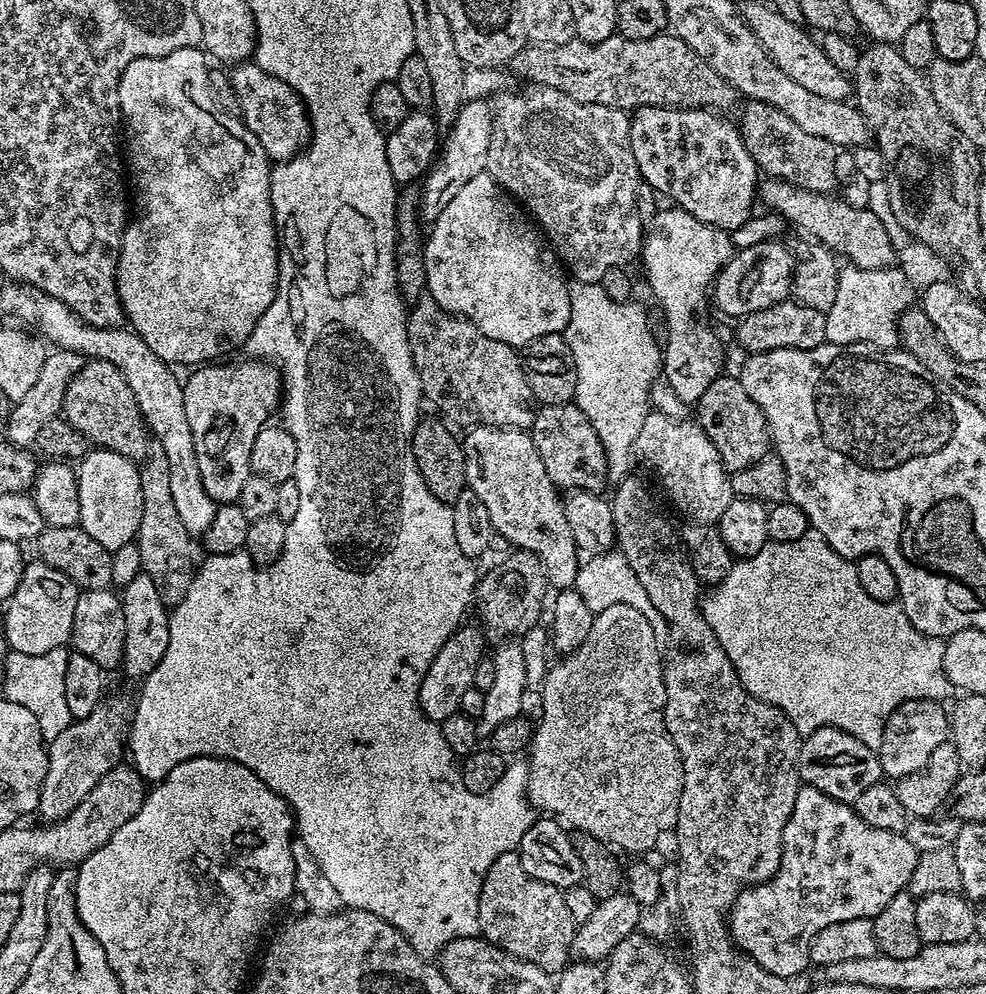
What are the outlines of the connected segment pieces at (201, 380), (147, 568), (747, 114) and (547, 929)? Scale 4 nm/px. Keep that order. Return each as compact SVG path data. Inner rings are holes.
M244 358L241 364L209 362L197 367L183 381L186 422L194 434L194 450L202 484L217 505L235 504L252 471L254 438L269 423L272 411L282 404L282 377L275 364Z
M158 447L149 451L148 458L141 463L140 476L143 496L143 514L136 545L139 550L141 571L157 586L162 602L169 608L175 607L186 596L190 582L195 576L197 543L182 526L178 510L171 497L170 465L166 454Z
M748 100L745 105L744 117L738 120L738 127L746 150L750 150L761 173L768 172L764 174L811 192L831 193L835 189L832 187L836 184L836 145L821 136L808 134L790 114L762 100Z
M519 851L494 858L482 882L478 898L480 936L497 944L504 952L530 962L549 974L559 974L570 963L577 922L570 918L563 891L546 882L538 882L522 870Z

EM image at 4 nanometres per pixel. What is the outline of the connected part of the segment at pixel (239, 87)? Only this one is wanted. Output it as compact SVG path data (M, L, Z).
M255 61L237 63L230 76L232 88L238 98L242 121L262 143L273 163L284 163L299 155L311 143L312 126L304 100L280 78L266 73Z

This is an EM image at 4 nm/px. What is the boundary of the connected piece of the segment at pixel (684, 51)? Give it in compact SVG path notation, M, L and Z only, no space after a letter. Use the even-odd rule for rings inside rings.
M615 34L605 41L591 44L579 39L565 44L532 44L516 55L514 67L532 80L533 85L553 88L578 102L635 110L637 108L706 108L724 110L735 100L738 93L727 80L718 75L685 40L675 34L661 34L645 40L631 40Z

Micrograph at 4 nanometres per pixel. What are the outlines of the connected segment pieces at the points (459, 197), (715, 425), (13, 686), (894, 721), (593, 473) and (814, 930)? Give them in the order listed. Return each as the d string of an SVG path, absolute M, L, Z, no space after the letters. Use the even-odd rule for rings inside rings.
M488 171L479 172L474 178L470 178L470 182L466 182L466 186L462 186L462 190L458 190L458 194L454 194L454 198L450 198L450 202L446 202L442 214L438 214L438 218L431 221L430 228L432 228L432 233L429 236L427 233L426 241L422 246L422 255L424 269L426 270L426 292L438 306L469 320L474 326L478 326L478 330L483 332L484 335L497 339L500 343L510 344L517 350L535 343L544 335L554 334L555 332L563 333L565 326L570 322L569 281L564 280L566 269L560 257L546 243L545 237L542 235L541 229L534 223L533 217L501 188L499 182Z
M721 374L714 382L710 382L710 386L706 386L706 394L695 401L694 416L710 442L714 442L714 450L718 450L722 466L730 474L746 470L769 455L770 437L766 418L758 402L754 402L750 394L746 394L746 386L742 386L735 375Z
M67 647L50 650L49 653L42 655L18 654L9 651L7 670L2 674L3 697L12 702L18 702L20 706L25 706L26 710L34 715L46 742L58 738L58 735L62 734L62 730L73 721L64 695L64 680L70 657Z
M907 700L888 715L882 730L882 746L878 749L880 770L885 777L892 776L888 778L898 781L906 774L922 770L922 766L930 762L930 754L950 736L950 716L944 707L934 700Z
M576 403L543 405L537 411L530 429L538 454L542 456L552 483L560 490L603 493L610 483L608 451L598 438L598 430L590 426L590 418L582 414Z
M802 786L794 798L794 810L790 814L790 822L786 822L786 826L782 830L782 858L779 870L772 879L767 880L764 884L756 884L753 888L746 888L740 892L731 912L726 917L728 930L732 933L732 941L736 943L736 947L741 952L746 953L754 962L758 962L758 966L770 970L770 974L793 978L792 976L798 975L804 967L809 967L810 942L814 938L814 934L818 934L818 930L826 930L826 926L834 926L834 922L850 922L850 918L871 920L880 913L882 906L886 906L886 902L890 902L890 898L894 898L894 894L905 891L908 881L914 874L917 855L914 846L910 846L910 842L903 834L890 830L874 830L870 826L866 826L866 822L862 822L862 818L858 818L858 814L851 804L838 802L834 798L822 794L822 790Z

